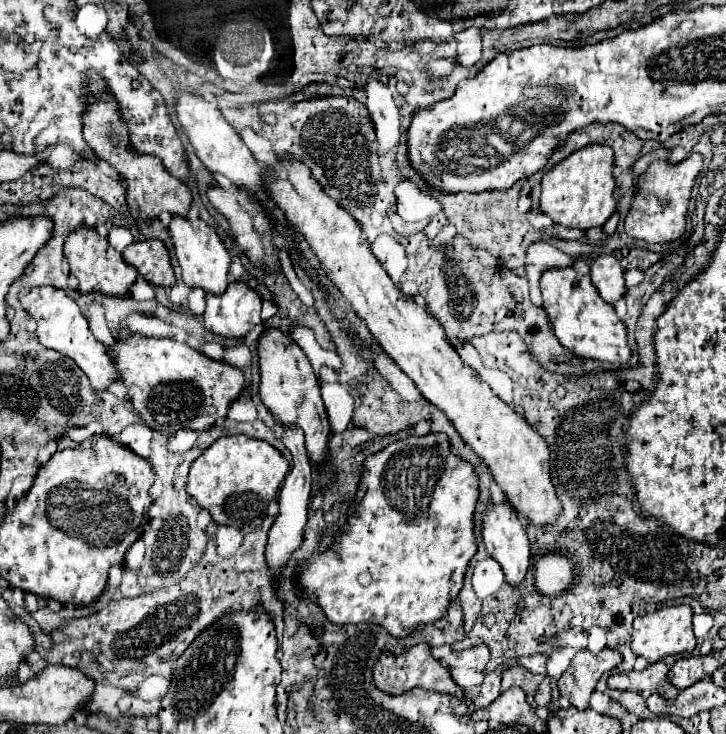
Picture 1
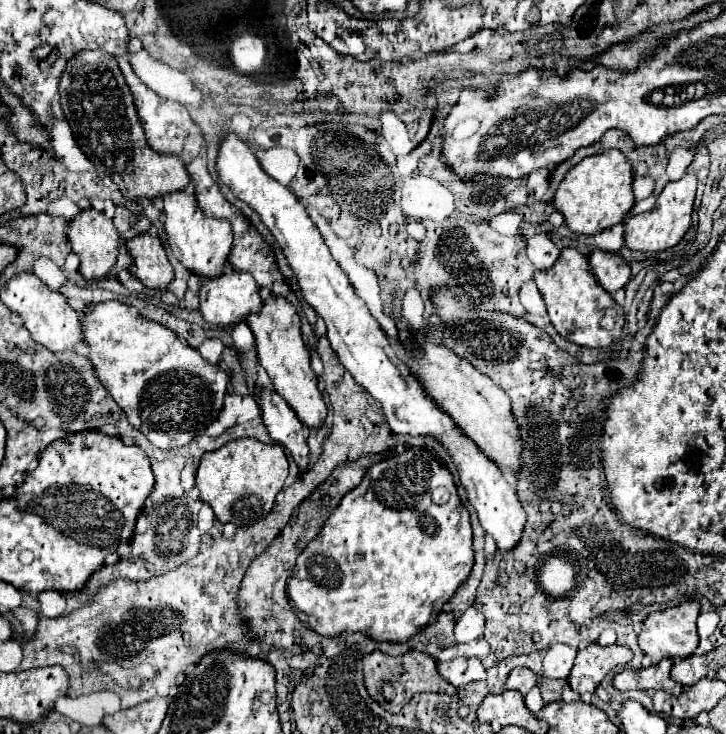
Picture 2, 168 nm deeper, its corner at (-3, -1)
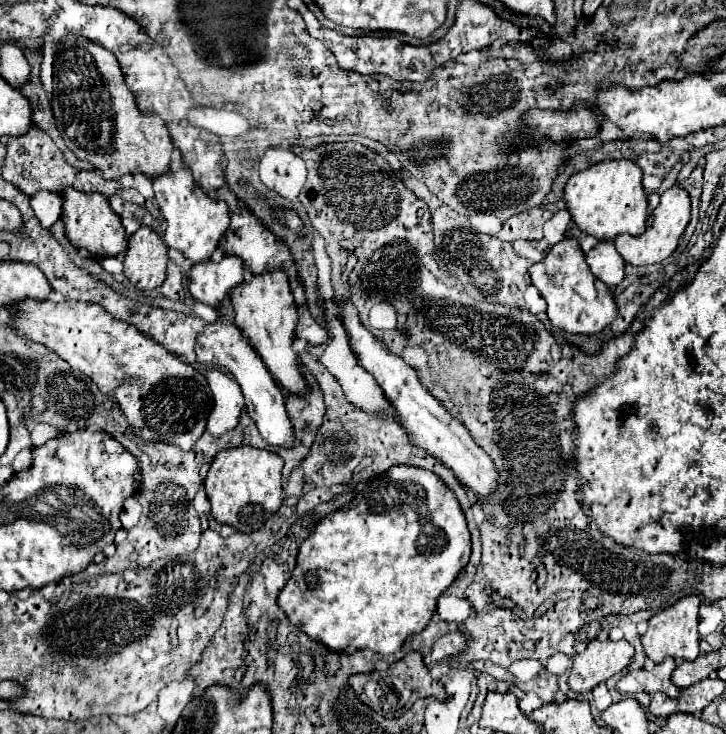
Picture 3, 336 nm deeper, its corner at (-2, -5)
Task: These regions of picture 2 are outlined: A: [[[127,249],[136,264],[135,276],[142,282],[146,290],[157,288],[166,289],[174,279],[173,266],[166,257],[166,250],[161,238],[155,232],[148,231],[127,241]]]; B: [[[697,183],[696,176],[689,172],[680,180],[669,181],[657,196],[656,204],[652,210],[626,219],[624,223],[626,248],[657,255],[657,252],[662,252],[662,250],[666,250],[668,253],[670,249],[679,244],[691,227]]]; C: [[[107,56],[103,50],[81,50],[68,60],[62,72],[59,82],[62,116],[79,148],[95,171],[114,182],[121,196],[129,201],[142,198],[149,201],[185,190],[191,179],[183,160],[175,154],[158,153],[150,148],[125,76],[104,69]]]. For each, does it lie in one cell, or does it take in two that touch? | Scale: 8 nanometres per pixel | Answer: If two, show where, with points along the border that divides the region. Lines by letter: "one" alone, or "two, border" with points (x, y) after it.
A: one
B: one
C: one

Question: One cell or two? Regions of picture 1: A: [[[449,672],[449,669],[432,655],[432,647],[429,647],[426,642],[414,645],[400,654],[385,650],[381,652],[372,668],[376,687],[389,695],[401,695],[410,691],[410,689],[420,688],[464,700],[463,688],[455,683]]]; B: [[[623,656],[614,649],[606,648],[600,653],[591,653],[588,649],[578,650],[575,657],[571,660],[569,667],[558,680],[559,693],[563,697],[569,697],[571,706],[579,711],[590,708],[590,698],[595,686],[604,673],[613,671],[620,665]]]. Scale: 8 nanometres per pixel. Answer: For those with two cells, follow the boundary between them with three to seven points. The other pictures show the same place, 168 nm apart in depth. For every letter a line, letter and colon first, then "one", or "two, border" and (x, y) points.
A: one
B: one

